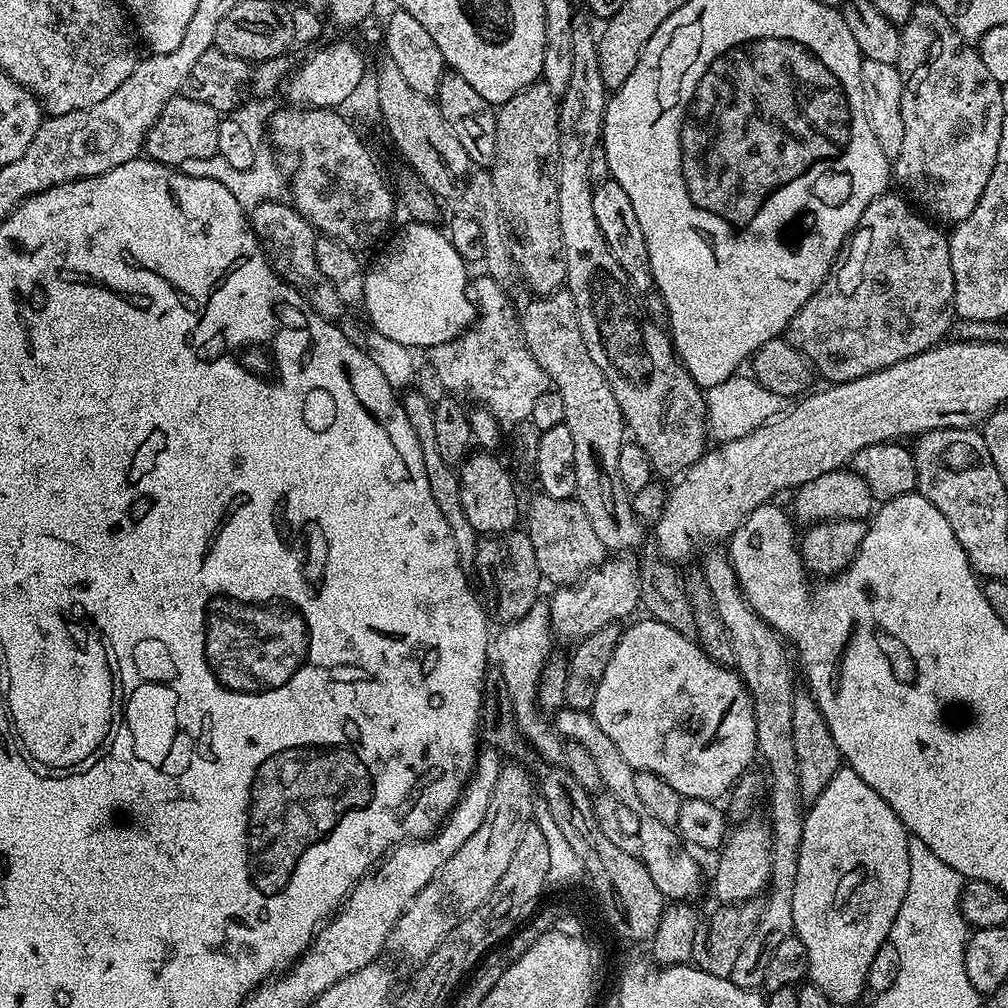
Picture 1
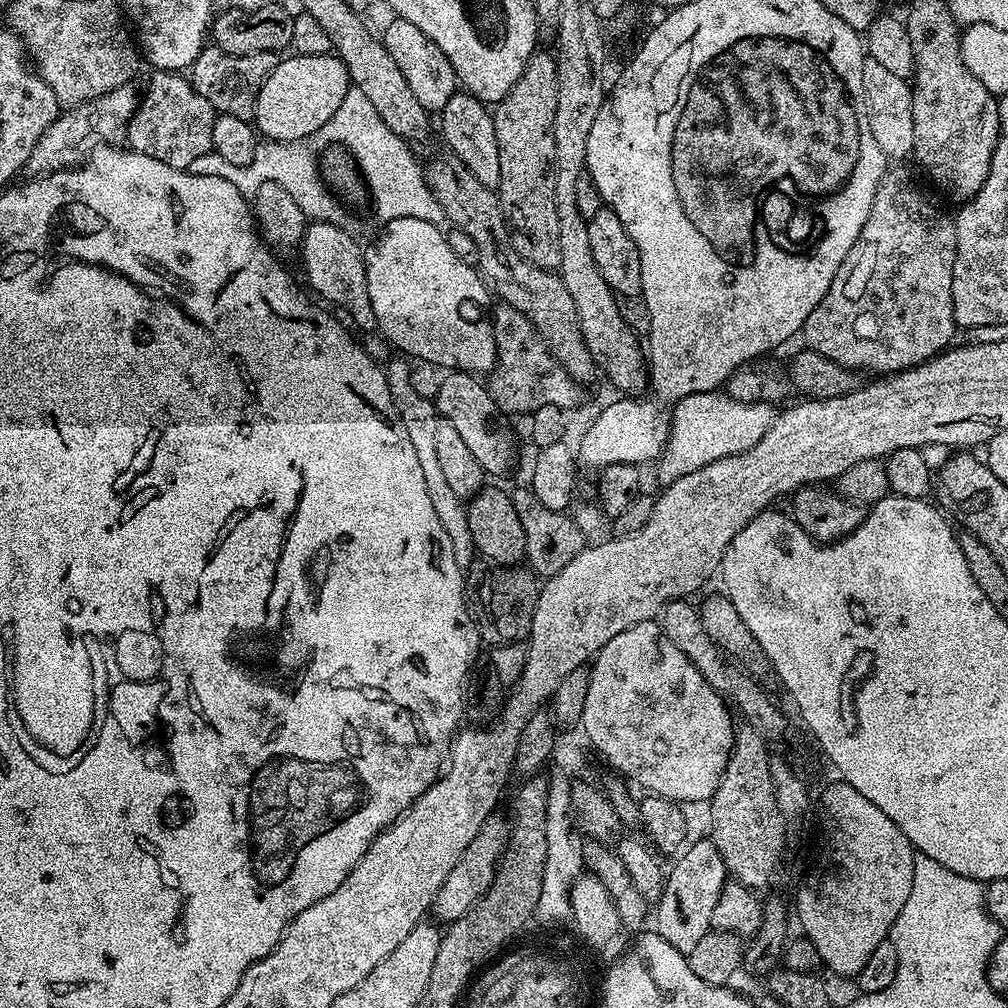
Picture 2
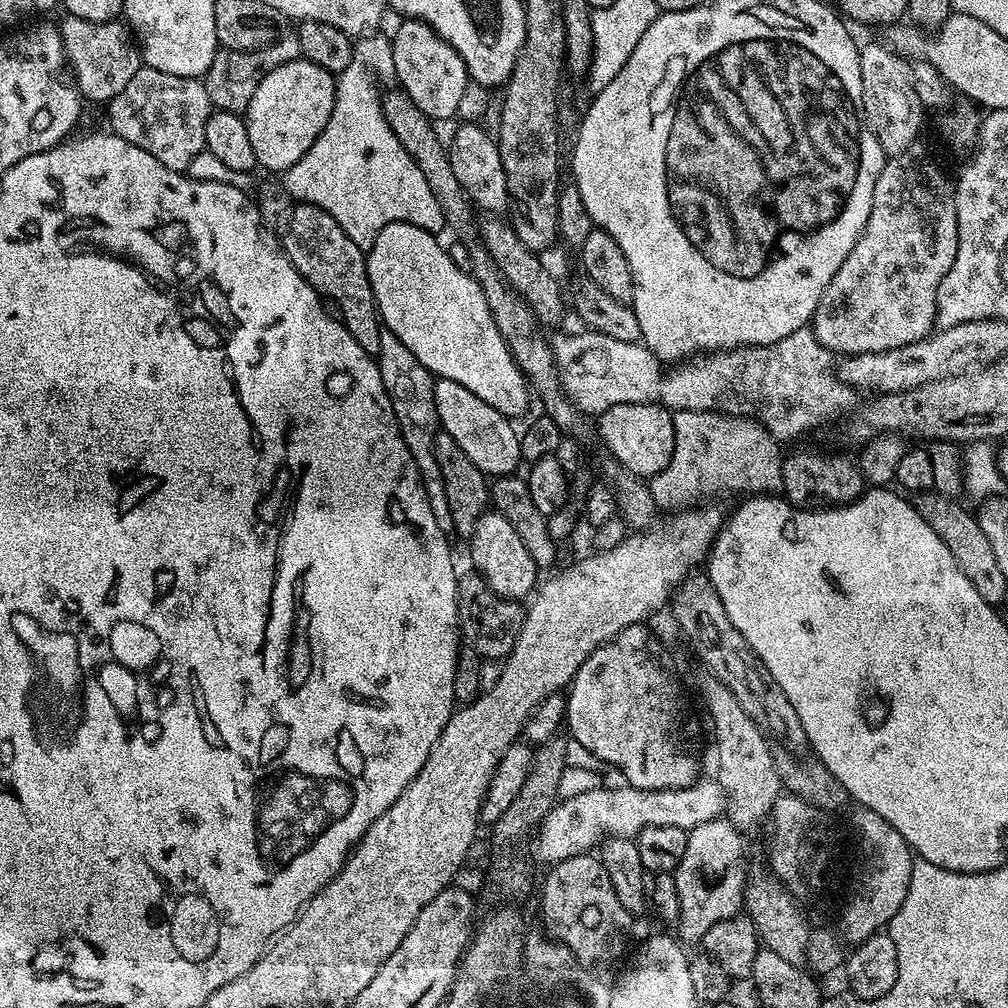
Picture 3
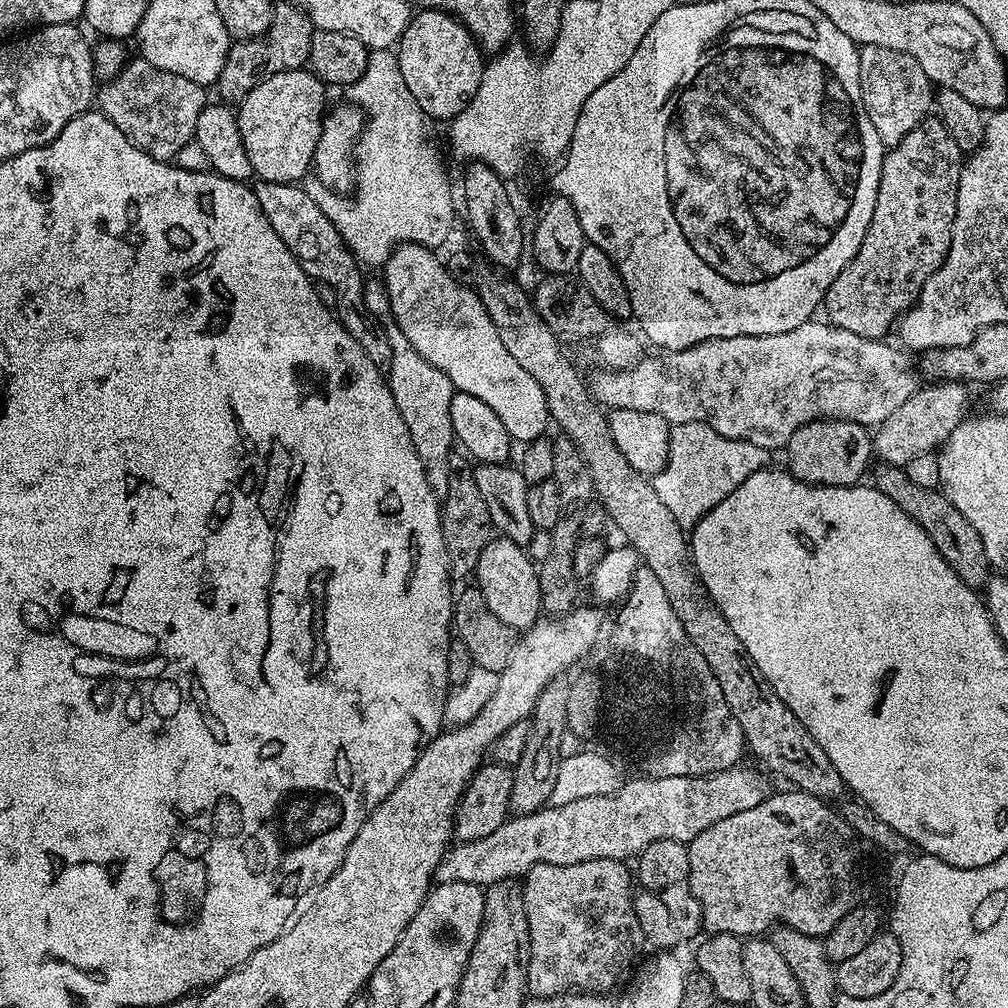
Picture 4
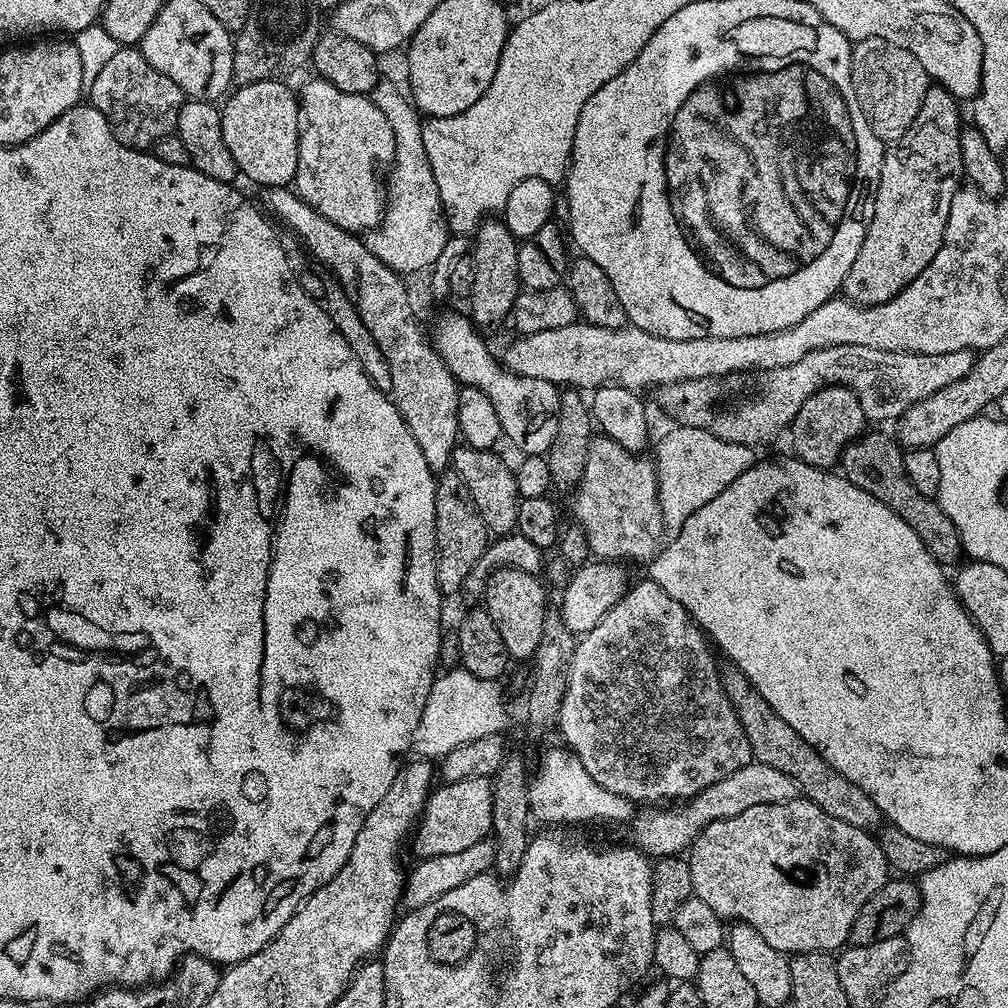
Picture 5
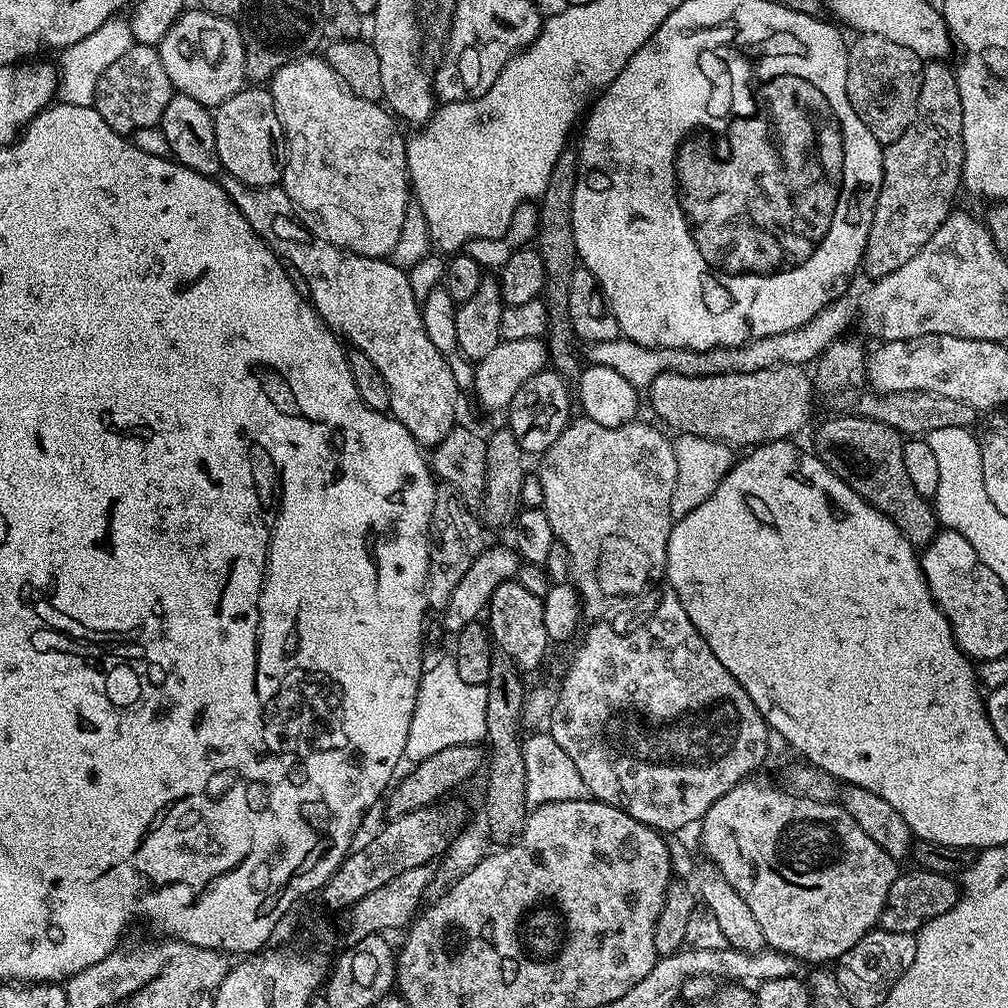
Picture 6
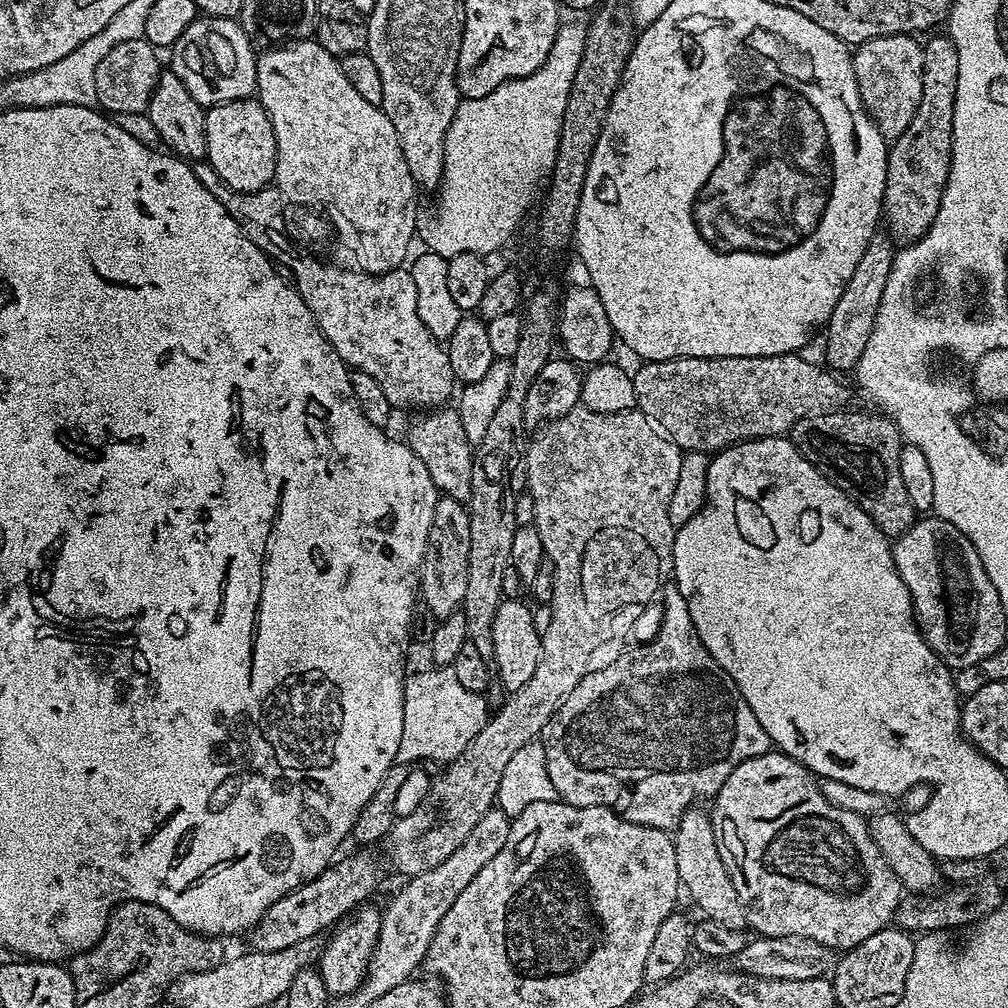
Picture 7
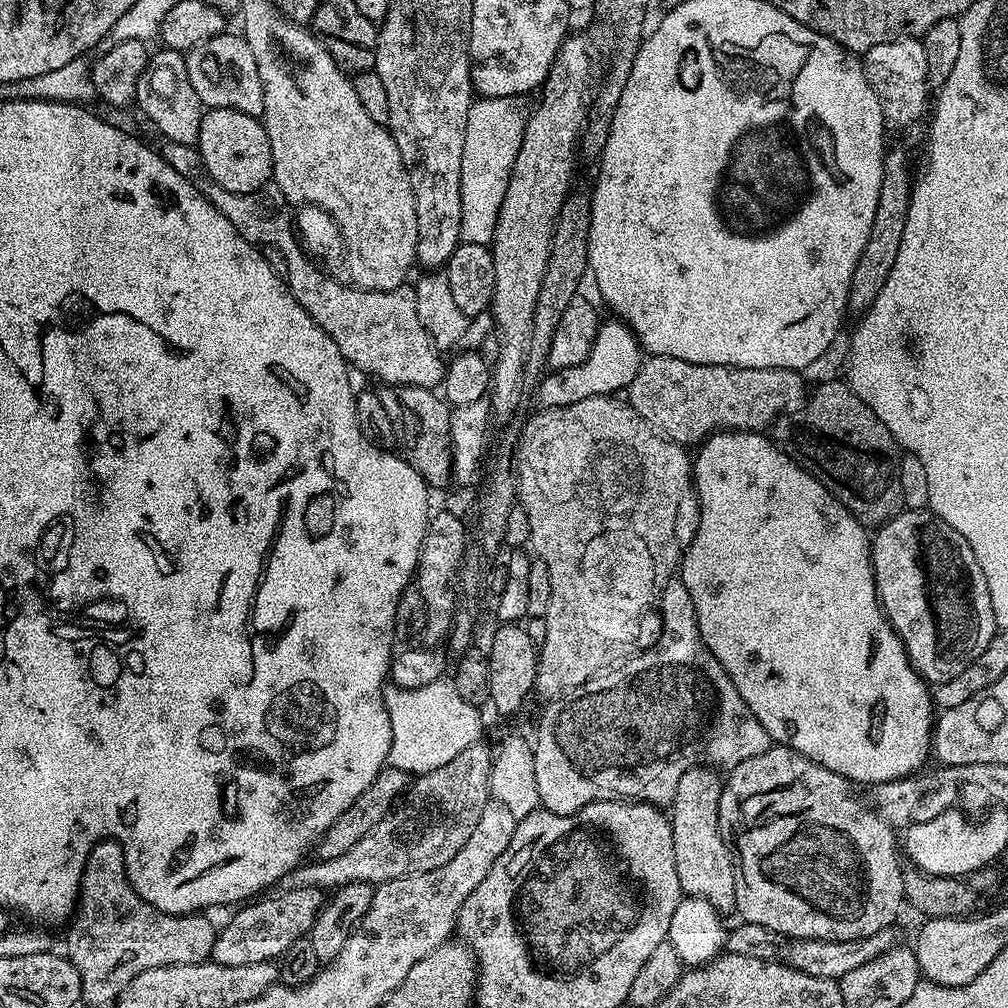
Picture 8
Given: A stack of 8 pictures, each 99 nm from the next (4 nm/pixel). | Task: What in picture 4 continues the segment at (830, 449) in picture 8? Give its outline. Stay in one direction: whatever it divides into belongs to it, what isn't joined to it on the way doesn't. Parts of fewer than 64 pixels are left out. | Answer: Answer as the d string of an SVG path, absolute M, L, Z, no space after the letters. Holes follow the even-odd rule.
M881 463L879 467L874 487L882 494L886 494L890 502L894 502L894 506L906 510L906 514L910 514L910 518L914 518L914 522L918 522L922 530L926 530L938 554L946 558L950 570L954 570L954 574L962 578L967 588L983 589L990 579L986 546L982 546L982 538L978 530L974 530L974 526L966 522L966 514L962 514L962 510L958 510L958 506L954 506L954 502L950 502L950 498L945 496L943 491L923 488L914 483L911 478L906 478L903 468L895 468L893 464L885 463Z

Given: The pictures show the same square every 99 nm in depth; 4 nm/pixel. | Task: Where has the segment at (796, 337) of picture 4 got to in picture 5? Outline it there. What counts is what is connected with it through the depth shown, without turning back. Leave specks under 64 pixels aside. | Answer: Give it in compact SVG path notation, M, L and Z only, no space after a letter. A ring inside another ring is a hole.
M835 344L822 350L814 350L794 362L794 366L775 368L755 377L756 393L740 400L729 408L716 408L715 379L679 380L673 384L661 384L656 396L660 408L677 425L686 428L705 428L710 434L726 442L738 442L749 446L764 444L791 425L792 419L802 410L802 402L819 388L829 384L843 384L852 388L862 402L862 410L869 421L895 421L914 402L930 398L942 386L950 386L970 374L974 356L969 349L954 350L946 354L922 354L921 352L887 352L870 350L870 346L846 346Z

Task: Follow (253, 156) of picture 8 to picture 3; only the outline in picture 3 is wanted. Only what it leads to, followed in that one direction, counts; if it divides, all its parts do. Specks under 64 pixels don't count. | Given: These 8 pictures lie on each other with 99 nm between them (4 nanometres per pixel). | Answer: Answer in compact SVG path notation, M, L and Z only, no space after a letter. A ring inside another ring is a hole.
M291 60L270 70L270 74L258 82L258 90L254 90L254 98L250 98L248 108L242 114L257 165L276 174L294 166L294 162L314 146L318 134L324 132L335 101L336 76L312 61Z

